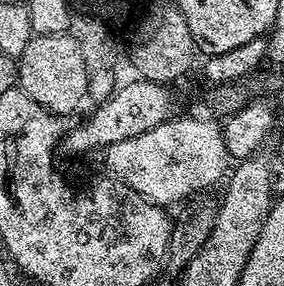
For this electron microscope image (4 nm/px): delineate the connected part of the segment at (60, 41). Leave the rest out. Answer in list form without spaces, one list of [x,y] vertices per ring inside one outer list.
[[[66,32],[63,34],[38,34],[26,44],[26,52],[18,59],[20,68],[19,89],[30,96],[42,108],[52,114],[69,116],[88,98],[87,61],[83,59],[82,48]]]

